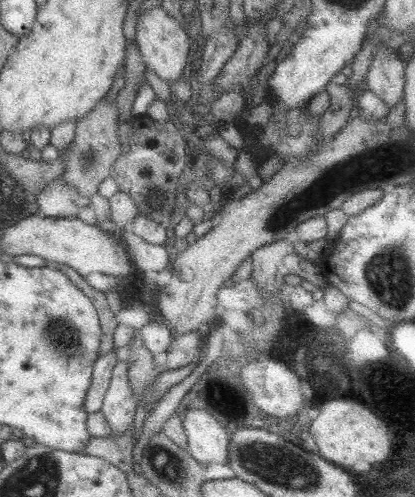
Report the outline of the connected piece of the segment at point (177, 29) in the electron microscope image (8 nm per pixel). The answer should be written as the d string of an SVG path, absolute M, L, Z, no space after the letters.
M162 6L142 10L142 14L137 16L135 36L145 66L162 81L169 84L178 80L182 74L187 74L190 37L178 20L170 17Z

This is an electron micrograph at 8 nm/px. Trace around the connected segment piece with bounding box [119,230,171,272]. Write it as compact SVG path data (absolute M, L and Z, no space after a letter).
M120 230L119 234L125 242L127 252L141 271L160 272L166 268L171 268L168 258L168 250L164 245L152 244L142 240L133 231Z

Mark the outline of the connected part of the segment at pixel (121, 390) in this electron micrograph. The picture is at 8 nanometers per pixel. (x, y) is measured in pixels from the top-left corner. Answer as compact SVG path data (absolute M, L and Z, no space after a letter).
M130 360L117 363L112 368L110 386L103 398L101 411L112 429L112 437L126 433L133 426L134 414L136 414L136 397L130 389L130 377L128 377Z

